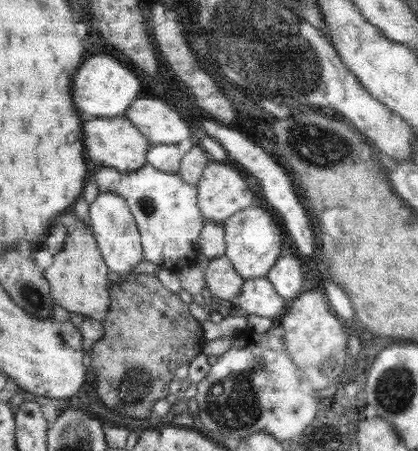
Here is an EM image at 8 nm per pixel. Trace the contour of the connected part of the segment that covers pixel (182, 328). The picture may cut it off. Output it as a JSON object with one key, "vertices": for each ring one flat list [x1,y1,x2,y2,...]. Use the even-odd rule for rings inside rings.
{"vertices":[[136,271,132,273,127,273,121,276,119,281,111,283,110,285,110,295,111,295,111,305,109,310,106,312,106,318,103,321,104,335,99,342,95,343,93,350,90,352,90,366,93,367,93,372,96,376,96,395,100,398,100,402,106,404,109,408,112,408,115,412,120,412,129,418,135,418,135,420,145,420,151,416,153,406,157,400,165,398,169,394,169,384,172,384,179,366,183,364,189,364,197,354,202,352,203,347,206,345,206,337,202,327,202,323,194,318,191,313,190,304,185,304,177,293,172,292,169,288,165,288,163,284,157,278,157,275,149,275,146,273,138,273]]}

